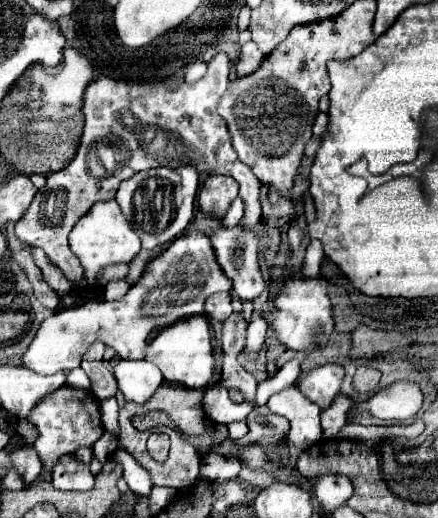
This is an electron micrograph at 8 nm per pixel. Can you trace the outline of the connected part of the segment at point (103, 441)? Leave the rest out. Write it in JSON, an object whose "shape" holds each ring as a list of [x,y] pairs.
{"shape":[[[107,431],[104,432],[102,437],[93,446],[93,453],[98,460],[104,464],[108,456],[108,446],[111,440],[111,435]]]}

